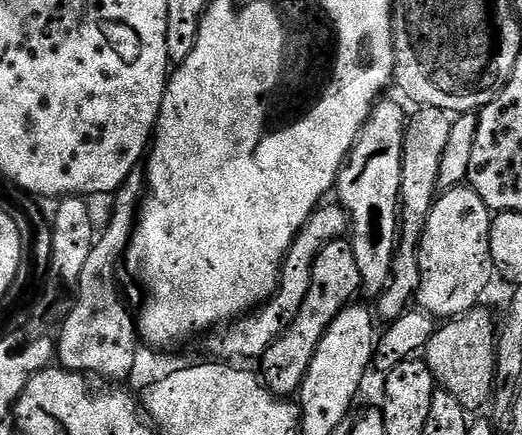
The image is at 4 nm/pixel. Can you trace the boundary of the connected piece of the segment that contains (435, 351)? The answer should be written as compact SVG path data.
M485 306L473 307L468 313L443 322L434 332L434 336L428 341L424 350L424 362L428 369L432 369L432 377L435 384L441 390L452 393L456 401L460 401L462 410L467 413L478 411L482 406L491 402L494 394L494 370L498 360L498 344L496 342L496 319L490 311L485 311Z

